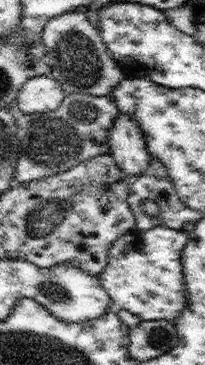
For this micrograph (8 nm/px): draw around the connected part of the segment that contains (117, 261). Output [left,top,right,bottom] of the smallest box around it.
[98,225,188,322]

